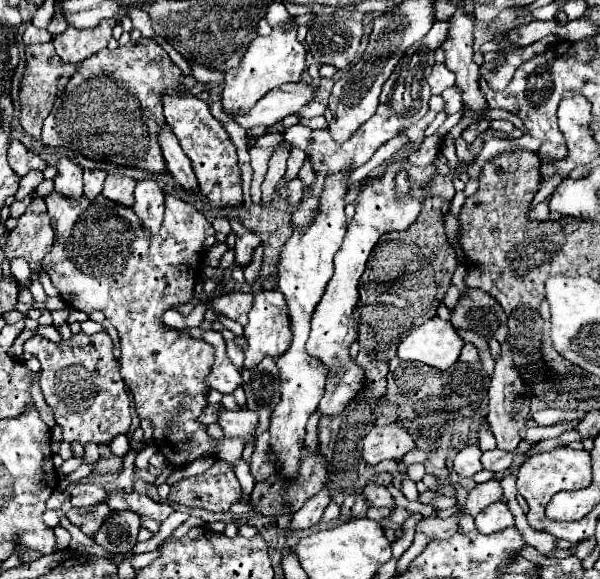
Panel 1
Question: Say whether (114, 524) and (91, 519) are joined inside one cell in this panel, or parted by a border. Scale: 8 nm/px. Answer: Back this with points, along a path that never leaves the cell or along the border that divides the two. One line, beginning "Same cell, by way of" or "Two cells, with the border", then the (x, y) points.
Two cells, with the border (93, 538), (95, 536), (95, 533), (100, 529), (100, 526), (104, 523), (104, 520), (108, 518), (108, 516), (110, 516), (110, 514), (113, 511)

